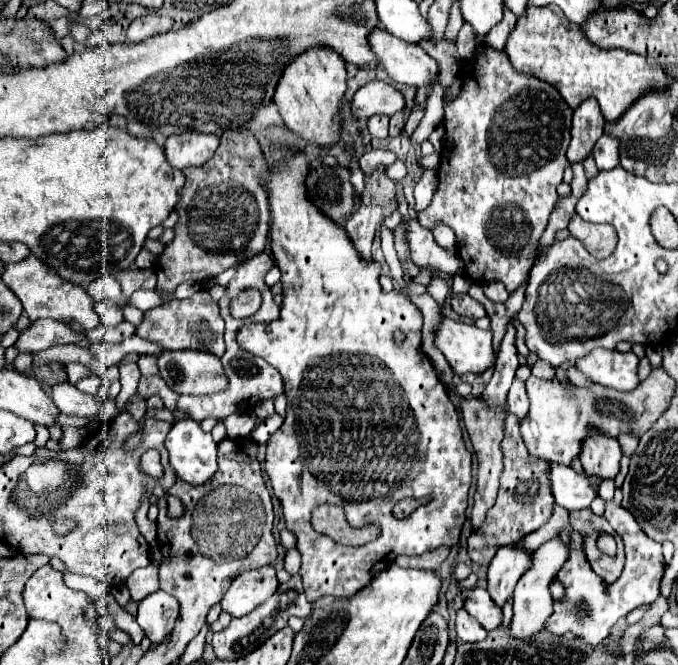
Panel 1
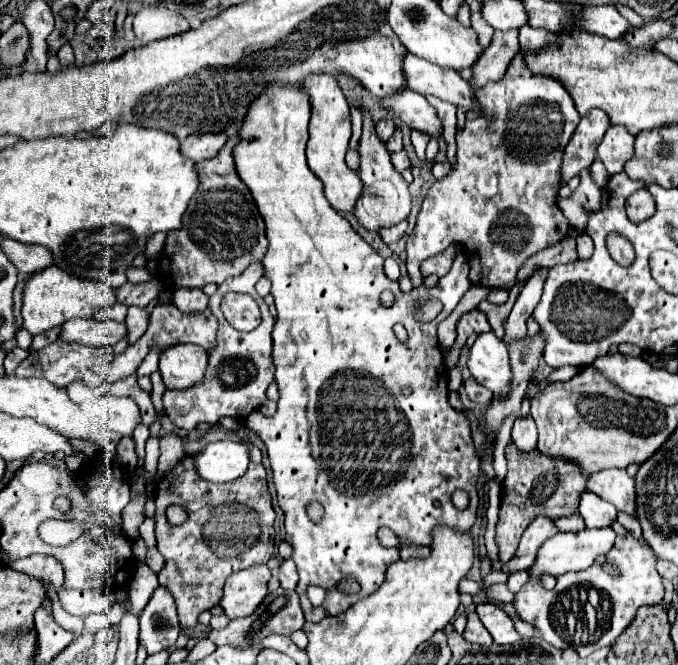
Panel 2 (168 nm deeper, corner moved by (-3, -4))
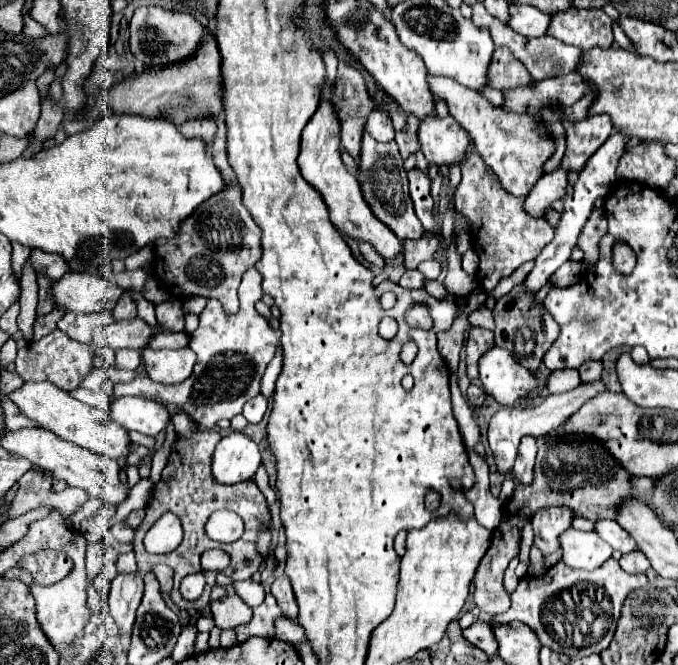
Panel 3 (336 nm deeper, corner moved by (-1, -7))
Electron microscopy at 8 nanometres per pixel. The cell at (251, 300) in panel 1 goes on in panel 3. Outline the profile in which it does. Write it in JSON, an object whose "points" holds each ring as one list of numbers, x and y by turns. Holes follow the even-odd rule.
{"points":[[226,185,222,193,204,201,184,223,180,223,176,237,156,241,154,277,164,285,170,297,214,297,224,305,226,313,236,313,240,277,262,257,260,235,260,227,242,205,240,187]]}

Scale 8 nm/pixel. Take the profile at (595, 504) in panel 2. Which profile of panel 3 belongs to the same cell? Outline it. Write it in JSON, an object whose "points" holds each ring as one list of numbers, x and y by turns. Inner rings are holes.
{"points":[[600,519,596,521,596,533,612,545,612,549,620,551,620,553,630,553,636,551,638,545,634,543,634,539,612,519]]}

